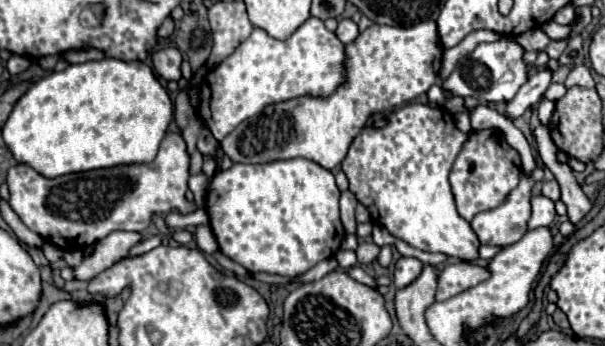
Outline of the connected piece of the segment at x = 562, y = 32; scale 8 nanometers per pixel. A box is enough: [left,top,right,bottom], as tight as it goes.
[541,20,575,42]

